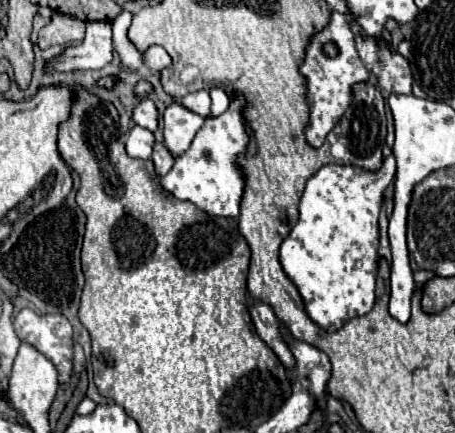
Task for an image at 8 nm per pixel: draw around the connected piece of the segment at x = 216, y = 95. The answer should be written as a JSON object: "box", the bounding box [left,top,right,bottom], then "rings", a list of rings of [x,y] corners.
{"box":[209,87,229,115],"rings":[[[213,87],[213,89],[209,89],[209,95],[211,95],[211,99],[213,99],[213,105],[211,105],[211,113],[209,113],[209,115],[219,115],[219,113],[223,113],[223,111],[227,109],[227,105],[229,105],[227,93],[225,93],[221,87]]]}

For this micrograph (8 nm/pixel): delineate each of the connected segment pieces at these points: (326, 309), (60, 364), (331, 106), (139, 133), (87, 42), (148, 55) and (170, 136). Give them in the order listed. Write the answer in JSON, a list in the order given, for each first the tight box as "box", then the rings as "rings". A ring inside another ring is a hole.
[{"box":[281,157,395,331],"rings":[[[395,157],[383,159],[379,171],[365,171],[355,165],[325,165],[309,181],[299,205],[299,221],[281,243],[281,265],[287,277],[297,285],[307,315],[323,329],[335,331],[349,319],[361,317],[371,311],[375,303],[375,277],[377,277],[377,247],[379,247],[379,209],[383,191],[395,175]]]},{"box":[13,309,73,381],"rings":[[[21,309],[13,321],[13,327],[21,341],[31,343],[37,351],[55,363],[59,381],[69,379],[73,339],[71,323],[63,315],[37,315],[31,309]]]},{"box":[299,13,371,147],"rings":[[[331,13],[331,23],[315,33],[311,37],[311,45],[305,51],[305,61],[299,69],[305,79],[307,79],[307,99],[311,103],[311,123],[307,127],[307,141],[313,147],[321,147],[327,133],[339,123],[341,115],[345,113],[345,109],[351,105],[351,87],[355,83],[361,81],[369,81],[371,73],[363,67],[357,51],[355,51],[355,43],[353,43],[353,35],[351,29],[347,25],[347,17],[339,15],[339,13]],[[333,43],[337,47],[337,55],[335,57],[327,57],[321,49],[323,45]]]},{"box":[127,125,155,159],"rings":[[[135,125],[129,135],[127,135],[127,155],[129,157],[137,157],[137,159],[149,159],[151,157],[151,151],[153,151],[153,143],[155,143],[155,137],[149,129],[143,129],[139,125]]]},{"box":[45,21,113,73],"rings":[[[89,21],[87,35],[79,45],[67,47],[63,53],[45,61],[47,73],[69,73],[103,69],[113,57],[111,25],[107,21]]]},{"box":[143,45,171,73],"rings":[[[159,45],[149,47],[149,49],[145,51],[145,55],[143,55],[143,61],[145,61],[145,65],[147,65],[153,73],[159,73],[163,67],[169,67],[169,65],[171,65],[171,57],[169,57],[167,51],[165,51],[163,47],[159,47]]]},{"box":[163,101,205,157],"rings":[[[175,101],[165,109],[163,121],[165,121],[165,125],[163,125],[165,145],[175,157],[179,157],[181,153],[185,153],[189,149],[195,133],[199,131],[199,127],[203,125],[205,119]]]}]

